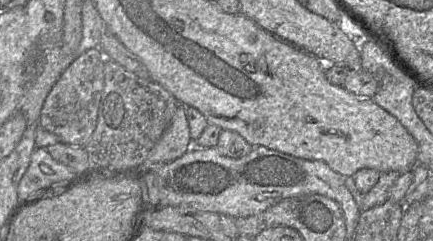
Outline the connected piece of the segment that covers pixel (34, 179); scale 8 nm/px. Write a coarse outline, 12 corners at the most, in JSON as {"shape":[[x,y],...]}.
{"shape":[[34,149],[18,184],[19,200],[79,175]]}

